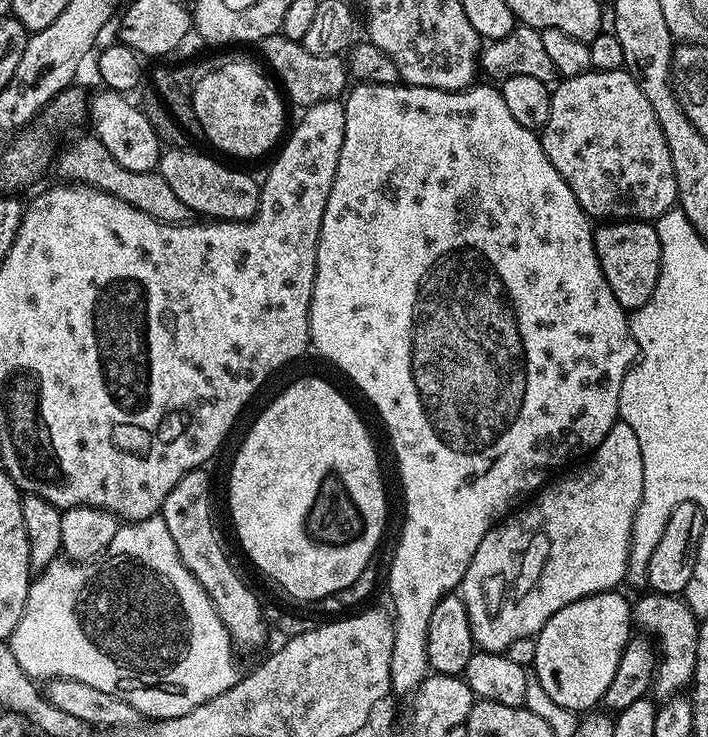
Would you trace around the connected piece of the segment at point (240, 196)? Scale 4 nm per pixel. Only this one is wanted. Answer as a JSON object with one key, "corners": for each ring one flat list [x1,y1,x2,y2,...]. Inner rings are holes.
{"corners":[[168,152,161,155,158,165,160,175,166,178,170,190,178,194,182,202,193,214,211,218,213,221,237,220,248,222,260,210,260,189,258,180,239,172,236,168,227,168,215,160,217,157,203,156,200,152]]}

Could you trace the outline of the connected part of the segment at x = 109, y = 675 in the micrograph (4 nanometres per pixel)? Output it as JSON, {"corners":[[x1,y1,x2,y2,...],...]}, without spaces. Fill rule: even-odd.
{"corners":[[157,514,149,516,146,520,117,527,114,538,110,542,106,555,103,557,103,560,105,559,104,565,85,582,84,589,77,596,71,596,72,588,68,585,66,577,56,577,57,569,55,567,48,568,47,571,41,573,36,579,33,579,28,585,28,597,24,603,24,616,20,619,18,626,13,630,10,637,10,647,14,658,18,658,18,666,22,666,24,673,33,678,39,678,39,676,44,675,44,677,48,678,68,677,78,682,86,683,88,686,94,686,95,689,105,694,114,695,118,699,125,700,134,710,140,712,141,717,158,720,186,714,190,710,194,710,198,706,210,702,210,698,214,698,226,691,230,687,228,675,232,672,232,652,234,653,234,645,229,640,228,631,224,628,224,623,220,621,220,614,216,612,216,608,212,604,210,597,208,596,202,604,196,606,196,612,156,612,156,602,154,602,156,598,150,596,150,592,146,594,146,590,142,590,144,582,148,582,150,578,154,580,154,576,150,576,152,562,164,560,166,556,162,556,162,550,166,550,166,554,172,554,170,550,173,547,174,542,170,538,170,530,166,526,163,515],[156,614,196,614,196,618,164,618,164,622,160,622,156,618]]}

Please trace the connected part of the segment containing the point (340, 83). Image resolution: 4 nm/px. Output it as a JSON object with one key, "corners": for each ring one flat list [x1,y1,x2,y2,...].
{"corners":[[282,34,263,36,258,42,258,48,264,55,265,62,276,71,275,79,283,95,289,101,292,99,297,104,297,109,312,108,323,100,337,99,341,95,339,92,345,91,344,83,349,83,350,73,340,56,310,54,310,50,306,50,299,40,291,40]]}

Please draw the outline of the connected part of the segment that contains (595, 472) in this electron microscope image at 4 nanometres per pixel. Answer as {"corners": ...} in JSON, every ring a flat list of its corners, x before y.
{"corners":[[617,422,612,425,612,429,606,434,606,438,596,447,596,451,591,453,587,457,585,466,581,472,576,472,573,476,568,476,565,480,560,480,555,484,555,482,549,483,547,487,543,489,546,493,546,500,544,500,544,510,548,514,548,522,550,522,550,528,552,528,552,536,544,538,544,546,536,540,536,546,534,542,530,544,530,550,528,554,524,556,524,570,520,574,520,584,518,584,518,590,514,588,514,598,508,598,508,604,504,606,504,612,498,620,498,628,490,628,490,630,484,630,484,628,472,628,472,638,473,641,478,642,479,647,485,652,498,652,503,653,508,650,511,644,516,644,519,640,524,640,529,636,529,638,535,637,543,628,546,626,546,622,554,615,558,614,558,610,562,610,566,606,570,606,575,600,581,600,584,596,593,596,596,592,606,592,617,587,616,583,624,576,624,571,628,568,628,539,632,536,632,528,636,524,636,511,640,505,640,499,642,498,642,446,638,446,638,437,634,435,634,430,630,430,630,426,623,422]]}

